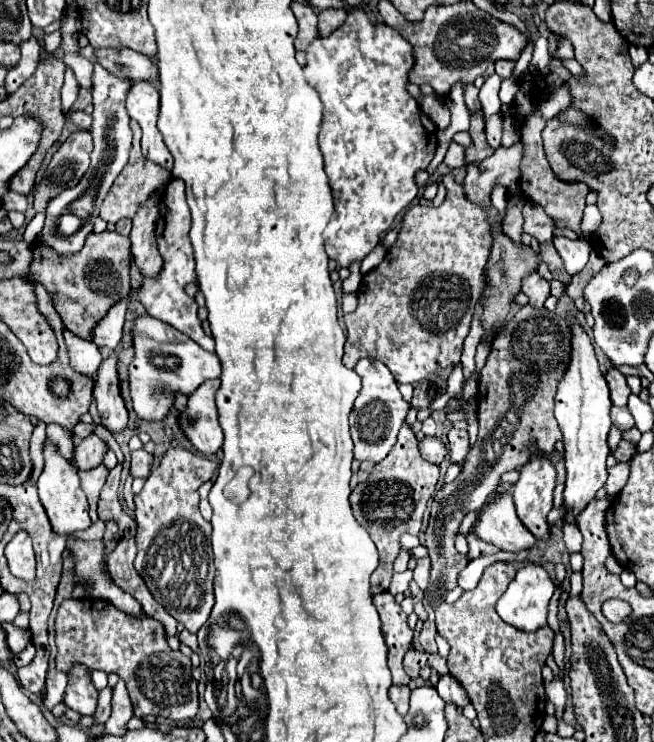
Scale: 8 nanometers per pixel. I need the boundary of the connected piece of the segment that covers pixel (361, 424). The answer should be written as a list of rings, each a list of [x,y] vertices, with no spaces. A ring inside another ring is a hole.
[[[361,358],[355,366],[355,372],[363,378],[363,388],[355,400],[355,406],[351,410],[349,422],[351,422],[351,436],[355,442],[355,458],[359,462],[373,462],[377,464],[383,460],[389,450],[393,448],[397,440],[397,432],[409,412],[409,402],[403,400],[397,382],[389,368],[373,358]]]

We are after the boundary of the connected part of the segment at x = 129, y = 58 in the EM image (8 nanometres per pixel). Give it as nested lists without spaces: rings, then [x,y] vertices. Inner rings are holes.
[[[99,48],[97,50],[97,58],[101,62],[103,68],[107,68],[111,74],[119,76],[119,78],[129,78],[129,80],[149,80],[149,82],[157,82],[157,68],[151,62],[151,58],[129,50],[129,48]]]

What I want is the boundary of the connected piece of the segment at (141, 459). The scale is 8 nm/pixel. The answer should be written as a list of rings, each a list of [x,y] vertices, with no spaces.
[[[135,450],[131,452],[131,476],[133,478],[147,478],[153,466],[153,456],[145,450]]]

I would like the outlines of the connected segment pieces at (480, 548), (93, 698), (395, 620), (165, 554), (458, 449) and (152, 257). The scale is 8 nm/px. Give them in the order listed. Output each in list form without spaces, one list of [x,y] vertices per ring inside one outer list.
[[[473,532],[467,534],[467,542],[469,542],[469,554],[467,554],[469,560],[479,558],[479,556],[485,556],[485,554],[497,554],[499,552],[499,548],[495,548],[493,544],[487,544],[483,540],[479,540]]]
[[[73,666],[73,670],[69,672],[69,684],[67,684],[67,690],[65,690],[65,698],[63,702],[79,712],[79,714],[87,714],[91,716],[95,712],[95,706],[97,706],[97,690],[91,682],[91,676],[89,676],[89,670],[83,668],[83,666]]]
[[[389,592],[373,596],[373,604],[377,606],[383,622],[383,636],[389,646],[389,668],[393,674],[393,684],[409,684],[411,678],[403,668],[403,656],[413,648],[413,630],[407,626],[407,614]]]
[[[169,448],[161,464],[147,478],[141,494],[135,496],[135,570],[145,580],[153,598],[189,632],[197,632],[205,624],[215,602],[211,524],[199,512],[197,494],[197,488],[213,478],[215,468],[215,460],[191,454],[185,448]]]
[[[449,430],[447,434],[447,440],[449,440],[449,458],[451,462],[463,462],[467,452],[469,452],[469,436],[467,436],[467,430]]]
[[[153,194],[151,200],[137,212],[137,216],[133,218],[133,230],[131,230],[131,252],[135,258],[135,264],[141,272],[141,276],[159,276],[159,268],[163,268],[163,258],[159,256],[159,250],[155,248],[155,220],[157,220],[157,202],[159,196]]]

